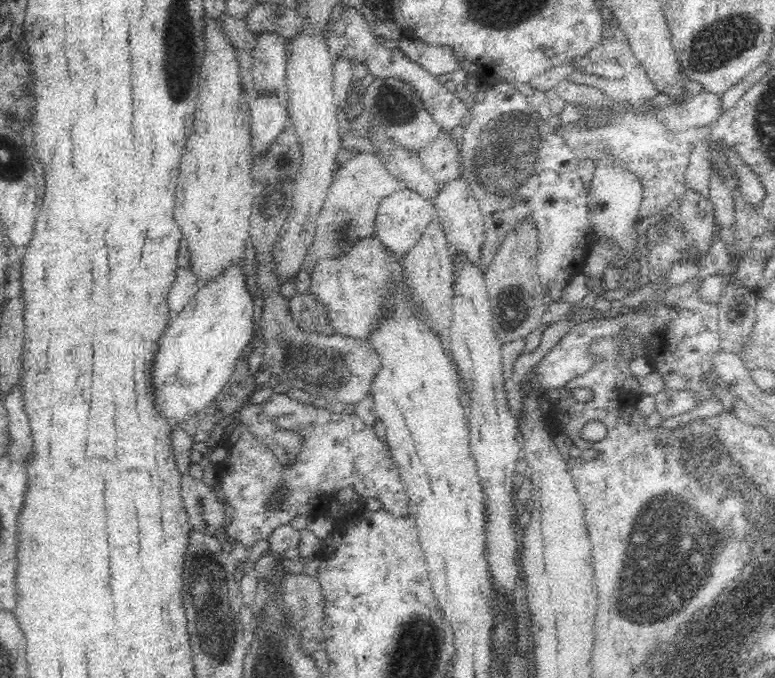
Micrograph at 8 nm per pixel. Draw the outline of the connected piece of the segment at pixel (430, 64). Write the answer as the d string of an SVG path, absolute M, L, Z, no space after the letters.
M401 38L397 48L434 76L447 74L455 77L462 72L462 64L450 46L434 47L416 39Z

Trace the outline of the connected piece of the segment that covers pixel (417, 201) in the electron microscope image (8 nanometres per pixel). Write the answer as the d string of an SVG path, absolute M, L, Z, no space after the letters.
M407 188L387 195L378 206L376 214L375 235L381 240L385 248L388 248L396 256L404 257L410 252L412 246L422 238L428 224L437 218L433 200L426 199L419 193Z

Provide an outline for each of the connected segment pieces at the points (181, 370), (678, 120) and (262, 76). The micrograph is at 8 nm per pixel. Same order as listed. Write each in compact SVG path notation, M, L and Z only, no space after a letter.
M242 265L229 267L218 279L202 285L190 302L177 315L173 315L160 337L151 364L151 377L155 407L162 417L184 425L202 415L202 411L220 394L233 373L236 361L241 358L253 333L254 307L246 289Z
M706 90L696 95L690 95L685 101L668 108L668 114L662 114L662 120L670 130L699 129L713 126L720 112L721 95L712 94Z
M274 31L257 33L257 45L251 50L254 93L274 93L284 86L287 40Z

